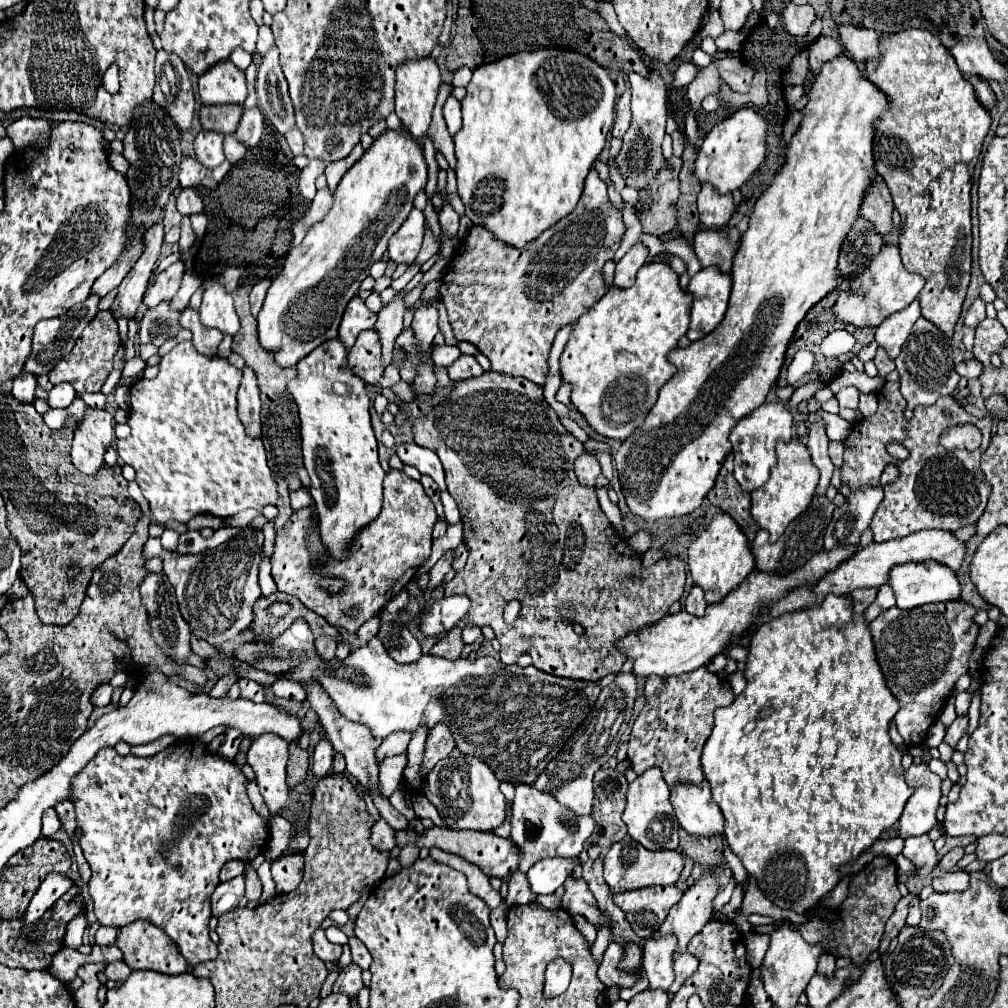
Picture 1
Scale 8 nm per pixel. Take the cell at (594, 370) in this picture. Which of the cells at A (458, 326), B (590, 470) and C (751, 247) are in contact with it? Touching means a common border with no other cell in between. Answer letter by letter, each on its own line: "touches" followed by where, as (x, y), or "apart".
A: touches (591, 306)
B: apart
C: touches (658, 392)

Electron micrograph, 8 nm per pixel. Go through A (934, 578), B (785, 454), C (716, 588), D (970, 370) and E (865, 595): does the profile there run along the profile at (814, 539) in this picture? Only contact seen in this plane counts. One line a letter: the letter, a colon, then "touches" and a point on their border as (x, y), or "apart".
A: apart
B: touches (769, 536)
C: touches (753, 556)
D: apart
E: apart

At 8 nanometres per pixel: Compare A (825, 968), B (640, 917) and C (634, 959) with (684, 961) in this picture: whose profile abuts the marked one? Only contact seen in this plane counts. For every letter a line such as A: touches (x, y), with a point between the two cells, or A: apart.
A: apart
B: apart
C: apart

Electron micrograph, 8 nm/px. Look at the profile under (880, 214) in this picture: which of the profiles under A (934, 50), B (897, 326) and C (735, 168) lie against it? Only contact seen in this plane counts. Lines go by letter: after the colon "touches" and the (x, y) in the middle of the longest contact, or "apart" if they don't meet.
A: touches (889, 191)
B: apart
C: apart

